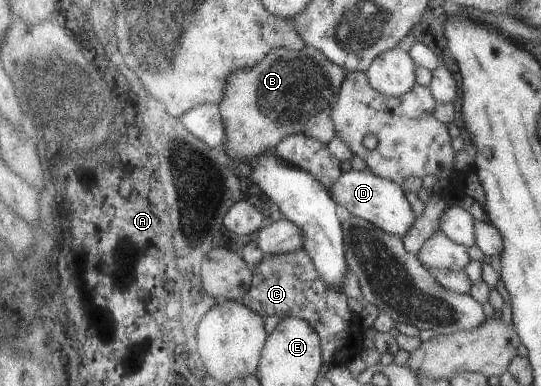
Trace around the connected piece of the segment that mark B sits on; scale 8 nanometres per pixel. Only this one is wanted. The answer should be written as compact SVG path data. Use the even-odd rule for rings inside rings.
M310 45L298 51L288 47L272 49L252 69L238 69L229 77L224 101L219 104L228 137L224 141L226 153L245 163L252 157L262 157L294 134L330 143L337 135L333 113L347 76L348 70Z

